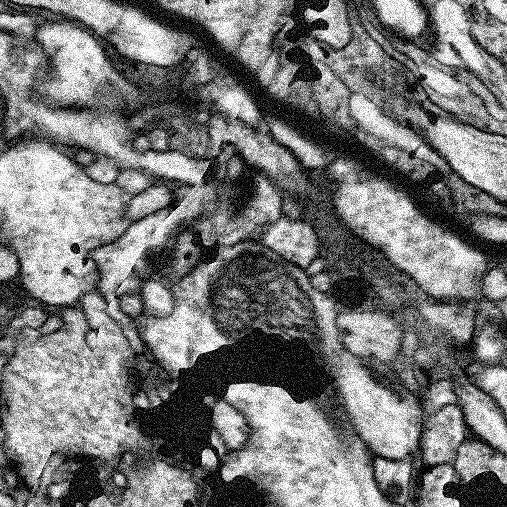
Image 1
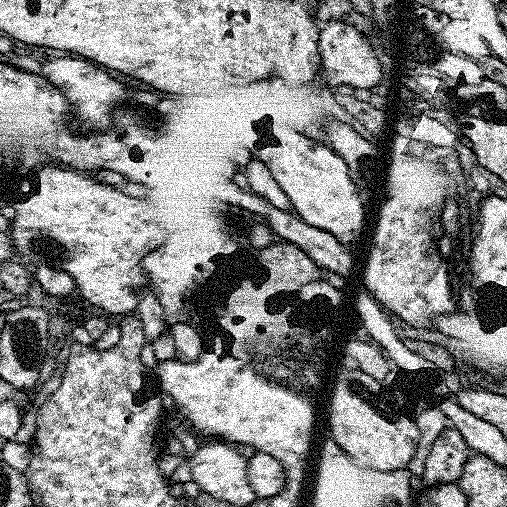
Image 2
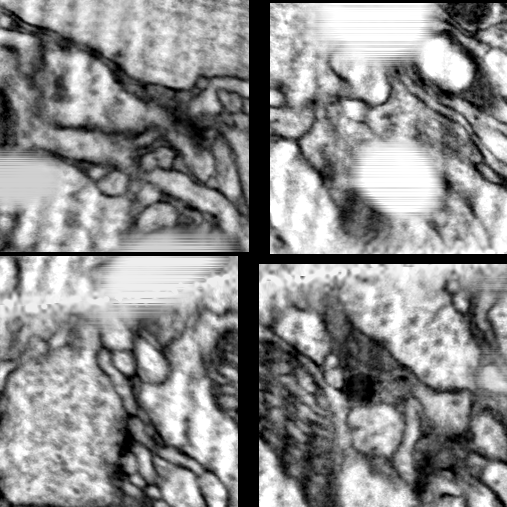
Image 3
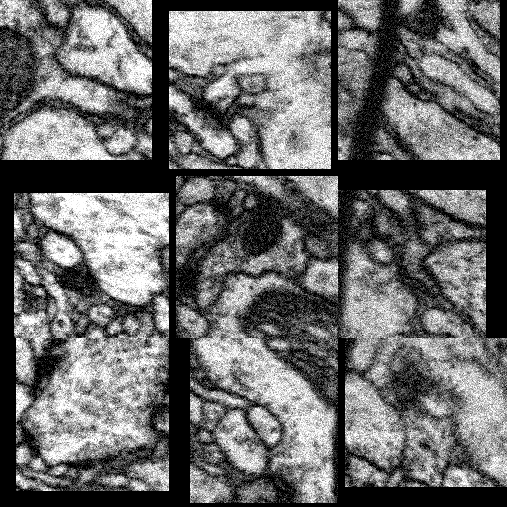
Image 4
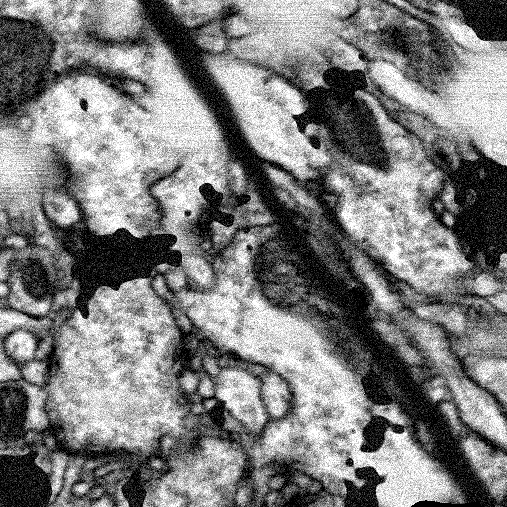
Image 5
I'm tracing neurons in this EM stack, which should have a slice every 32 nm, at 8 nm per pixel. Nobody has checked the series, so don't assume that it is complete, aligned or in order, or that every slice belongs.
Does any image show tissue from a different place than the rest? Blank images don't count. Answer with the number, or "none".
none

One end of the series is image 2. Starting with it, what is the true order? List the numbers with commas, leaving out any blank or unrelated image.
2, 5, 1, 3, 4

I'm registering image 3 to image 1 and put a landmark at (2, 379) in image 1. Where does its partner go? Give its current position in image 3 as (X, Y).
(0, 390)

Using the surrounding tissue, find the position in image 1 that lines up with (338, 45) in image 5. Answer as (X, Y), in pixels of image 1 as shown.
(327, 78)

